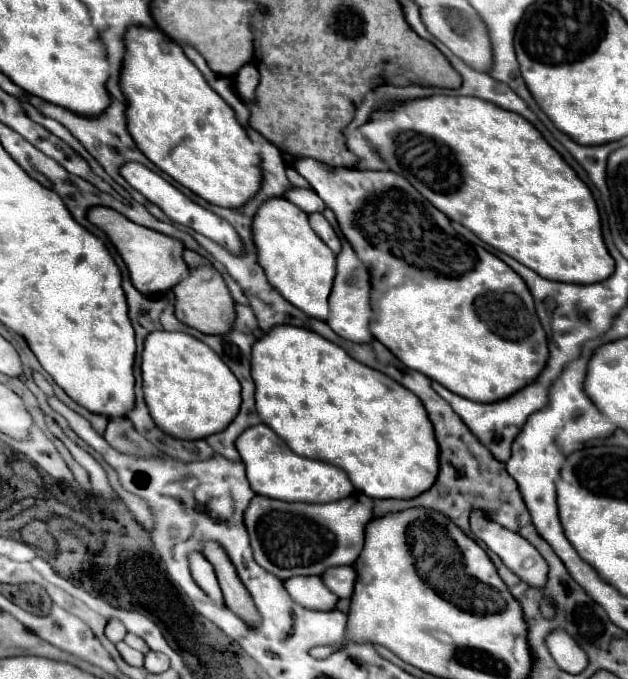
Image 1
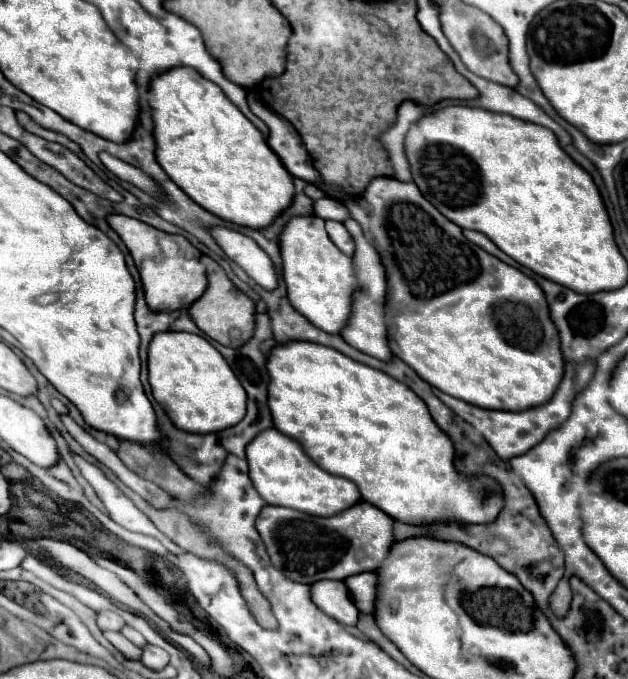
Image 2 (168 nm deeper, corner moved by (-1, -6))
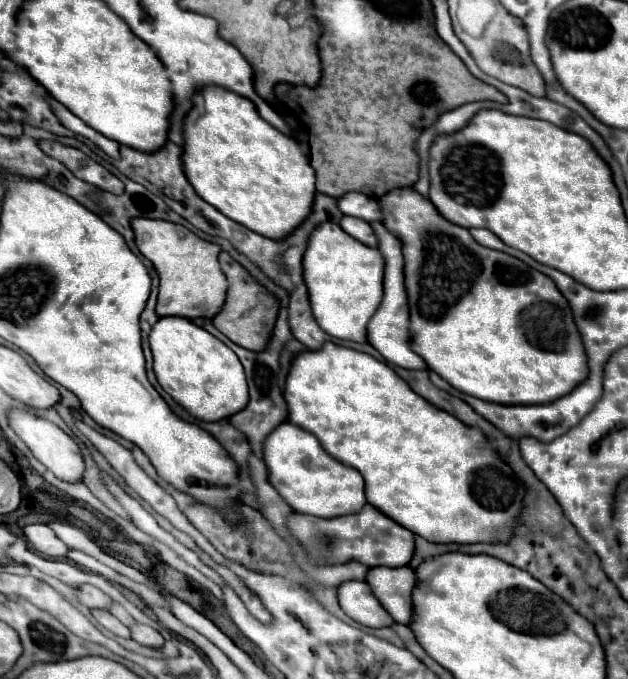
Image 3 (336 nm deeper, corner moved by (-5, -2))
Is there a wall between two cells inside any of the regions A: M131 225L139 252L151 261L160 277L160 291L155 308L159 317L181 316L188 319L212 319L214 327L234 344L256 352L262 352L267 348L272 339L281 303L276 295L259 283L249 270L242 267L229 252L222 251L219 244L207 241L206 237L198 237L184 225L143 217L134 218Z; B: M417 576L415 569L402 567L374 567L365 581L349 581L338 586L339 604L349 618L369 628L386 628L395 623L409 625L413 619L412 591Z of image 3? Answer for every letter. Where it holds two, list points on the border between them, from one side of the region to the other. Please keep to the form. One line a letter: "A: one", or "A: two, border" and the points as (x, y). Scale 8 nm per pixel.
A: two, border (223, 251), (218, 255), (218, 263), (227, 279), (228, 287), (221, 309), (213, 319)
B: two, border (365, 581), (371, 589), (371, 594), (395, 622)

